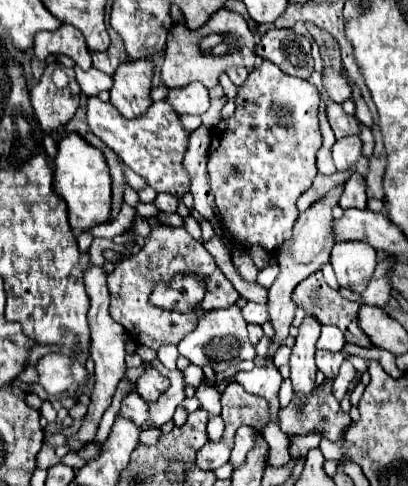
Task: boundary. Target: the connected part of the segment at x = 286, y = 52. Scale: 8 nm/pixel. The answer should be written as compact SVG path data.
M272 28L262 36L256 54L278 64L284 72L296 78L310 78L314 72L314 58L310 54L310 40L290 28Z

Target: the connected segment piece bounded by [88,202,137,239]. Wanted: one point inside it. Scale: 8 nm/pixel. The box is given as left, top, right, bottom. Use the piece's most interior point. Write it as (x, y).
(122, 223)

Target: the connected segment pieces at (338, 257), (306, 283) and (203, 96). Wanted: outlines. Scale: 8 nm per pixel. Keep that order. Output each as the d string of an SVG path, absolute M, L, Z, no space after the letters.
M336 242L330 264L342 288L362 294L376 268L376 250L364 242Z
M320 270L296 286L296 292L292 292L292 300L296 302L296 306L304 308L308 316L314 316L320 324L338 326L344 332L346 342L364 348L372 346L368 336L364 336L364 332L358 326L360 304L350 302L342 298L338 290L332 290L324 282Z
M192 82L184 88L176 88L170 90L168 98L166 98L176 114L184 116L184 114L204 114L210 108L210 96L208 96L208 88L204 88L204 84L200 82Z

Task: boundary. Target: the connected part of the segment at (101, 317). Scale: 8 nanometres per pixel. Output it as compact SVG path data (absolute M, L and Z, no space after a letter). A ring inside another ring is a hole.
M88 268L86 274L84 274L84 282L86 282L86 292L90 296L90 312L88 312L88 326L90 326L90 358L94 360L96 364L96 382L94 382L94 388L92 388L92 402L88 406L88 414L84 416L84 424L80 428L80 432L72 438L68 438L68 444L74 448L74 450L80 450L84 444L92 442L94 436L96 436L96 430L98 430L98 424L100 424L100 418L102 414L106 412L106 408L110 406L112 402L112 396L118 388L118 382L124 378L124 372L126 372L126 364L124 364L124 356L126 356L126 350L124 350L124 344L128 340L128 334L124 332L124 326L120 326L118 322L112 320L112 316L108 314L108 306L110 306L110 298L108 298L108 288L106 288L106 274L102 268Z

